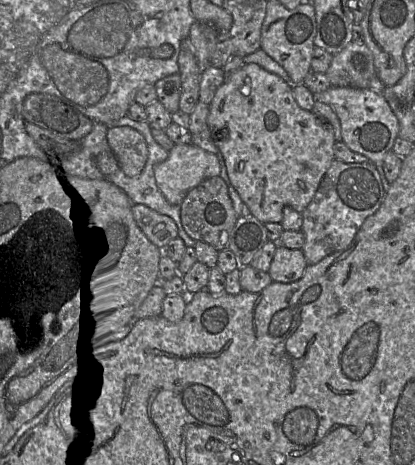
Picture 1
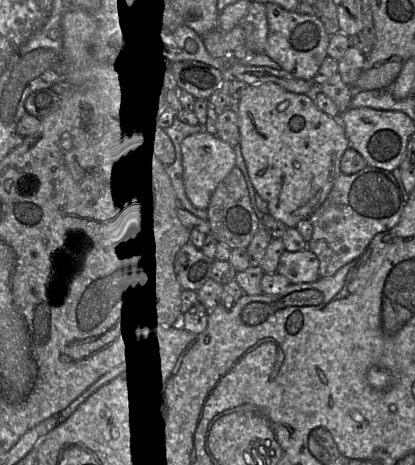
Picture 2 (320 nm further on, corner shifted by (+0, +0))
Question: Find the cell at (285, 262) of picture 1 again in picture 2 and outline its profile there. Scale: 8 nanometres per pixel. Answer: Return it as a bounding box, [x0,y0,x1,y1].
[277,250,320,284]

